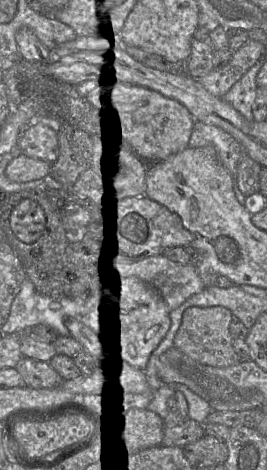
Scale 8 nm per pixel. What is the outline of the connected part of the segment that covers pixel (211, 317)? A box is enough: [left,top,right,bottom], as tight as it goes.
[174,306,241,367]

